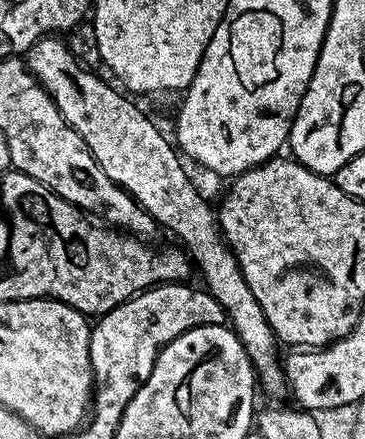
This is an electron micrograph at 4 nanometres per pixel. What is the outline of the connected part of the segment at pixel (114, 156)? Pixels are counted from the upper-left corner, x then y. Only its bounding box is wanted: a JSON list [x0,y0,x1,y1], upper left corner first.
[25,38,289,400]

